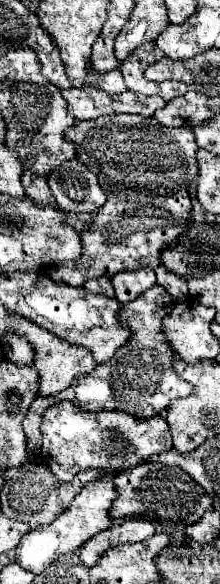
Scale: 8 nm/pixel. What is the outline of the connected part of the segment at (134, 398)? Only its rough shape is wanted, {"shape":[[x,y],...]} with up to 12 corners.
{"shape":[[160,285],[124,305],[132,339],[66,391],[34,399],[24,431],[40,449],[44,411],[148,419],[192,387],[160,331],[172,297]]}

